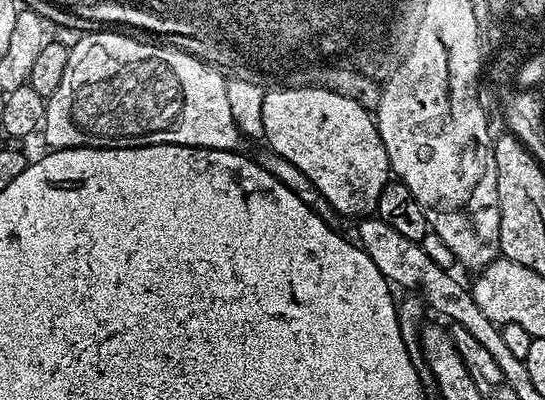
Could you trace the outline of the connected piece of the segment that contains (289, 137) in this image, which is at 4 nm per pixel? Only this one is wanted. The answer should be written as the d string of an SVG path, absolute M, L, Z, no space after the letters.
M324 87L267 89L264 96L264 142L271 151L300 168L320 190L320 196L324 196L324 200L328 200L328 204L332 204L332 208L336 208L336 212L346 220L361 220L373 215L378 209L380 192L392 178L388 152L384 152L384 140L380 140L375 115L356 104L356 100Z

